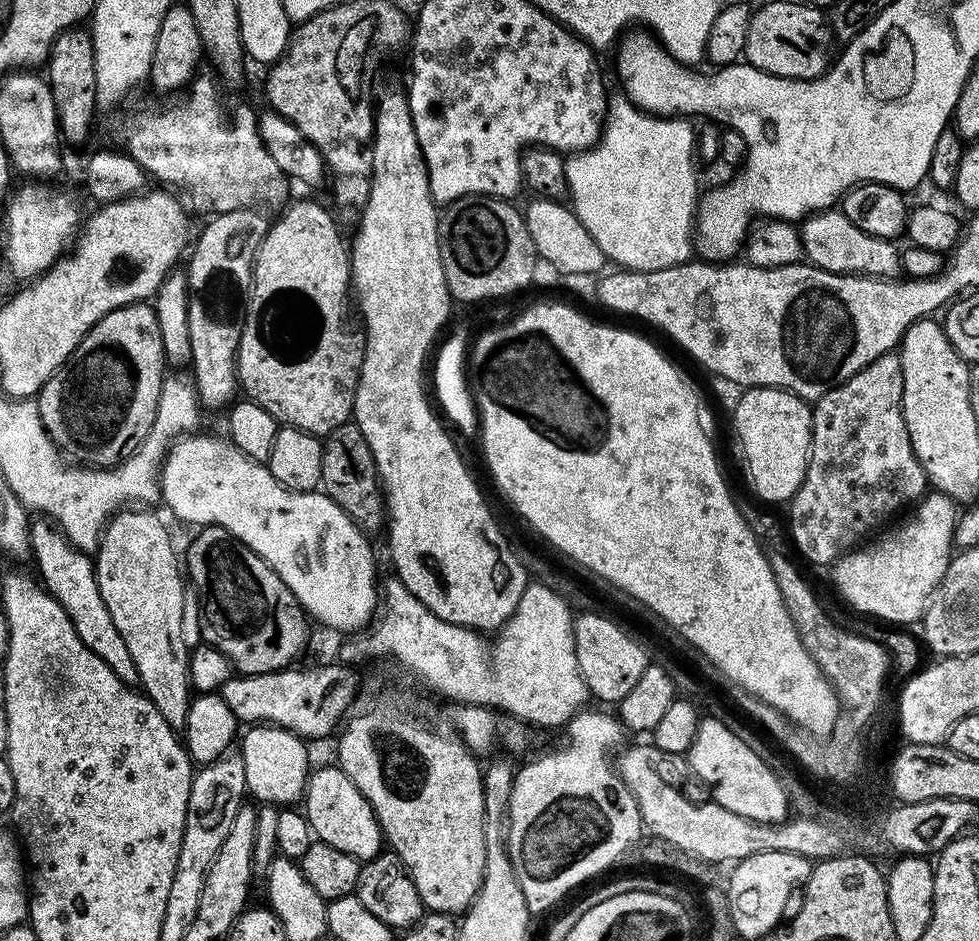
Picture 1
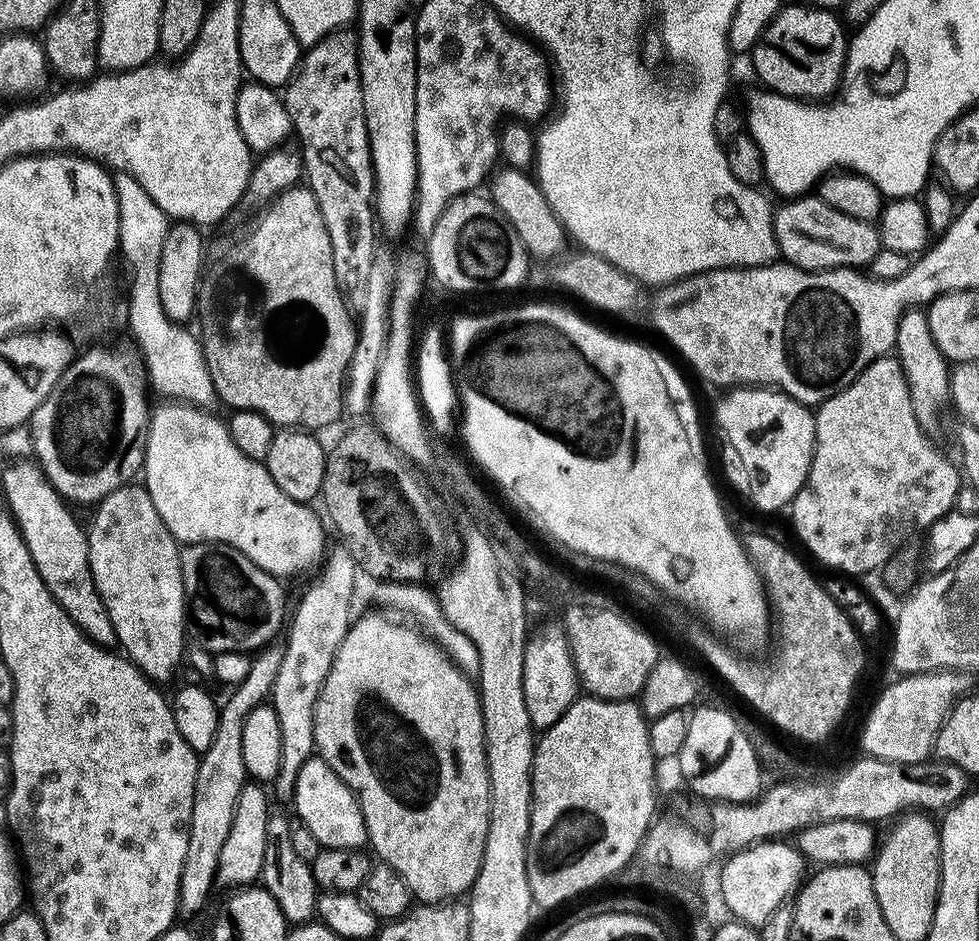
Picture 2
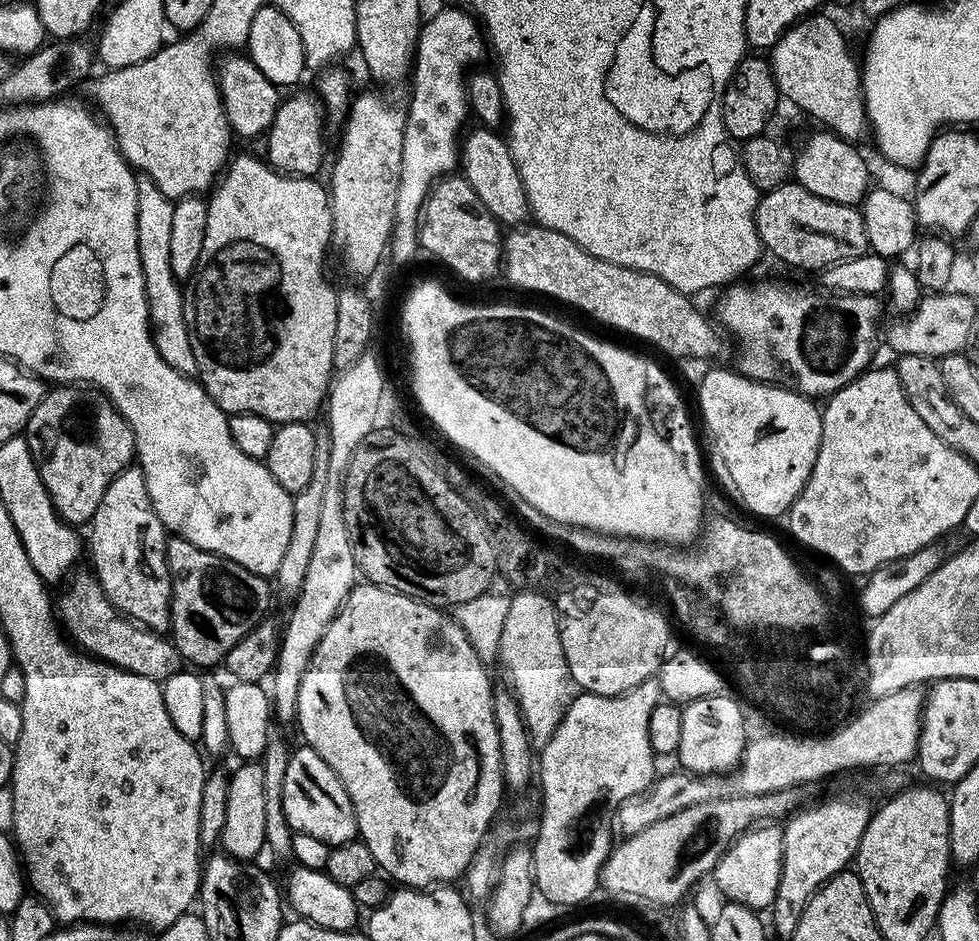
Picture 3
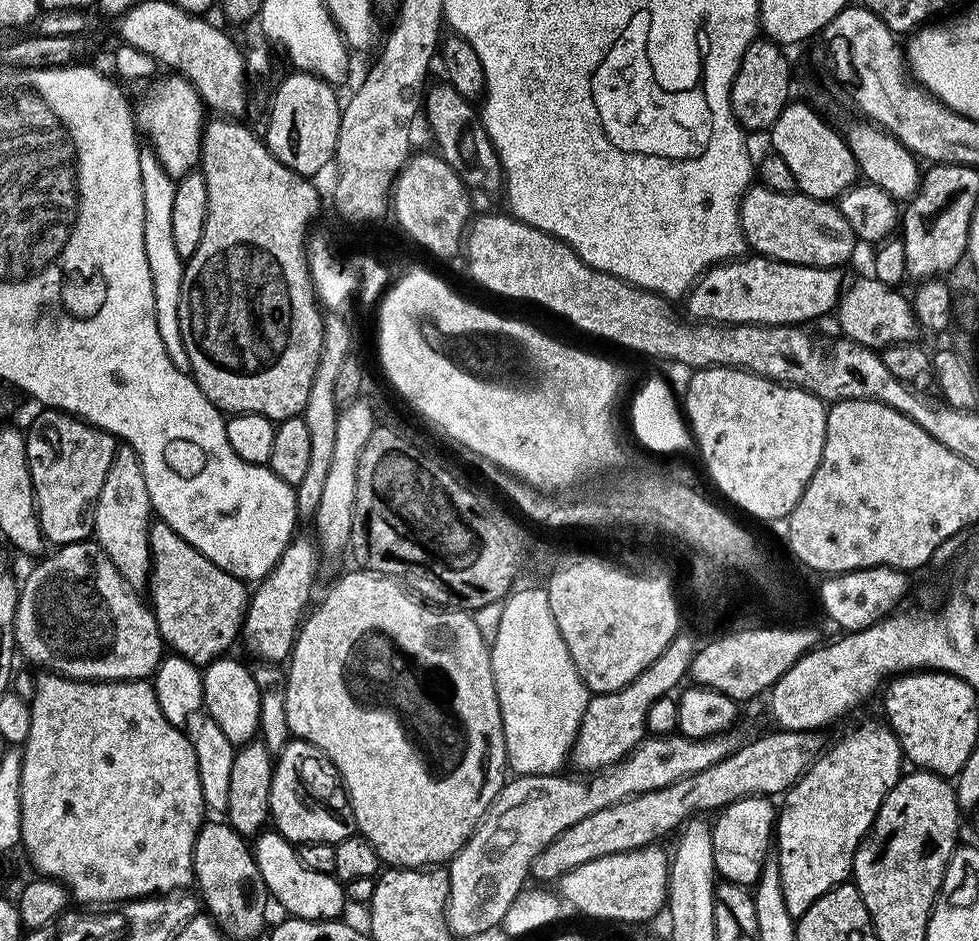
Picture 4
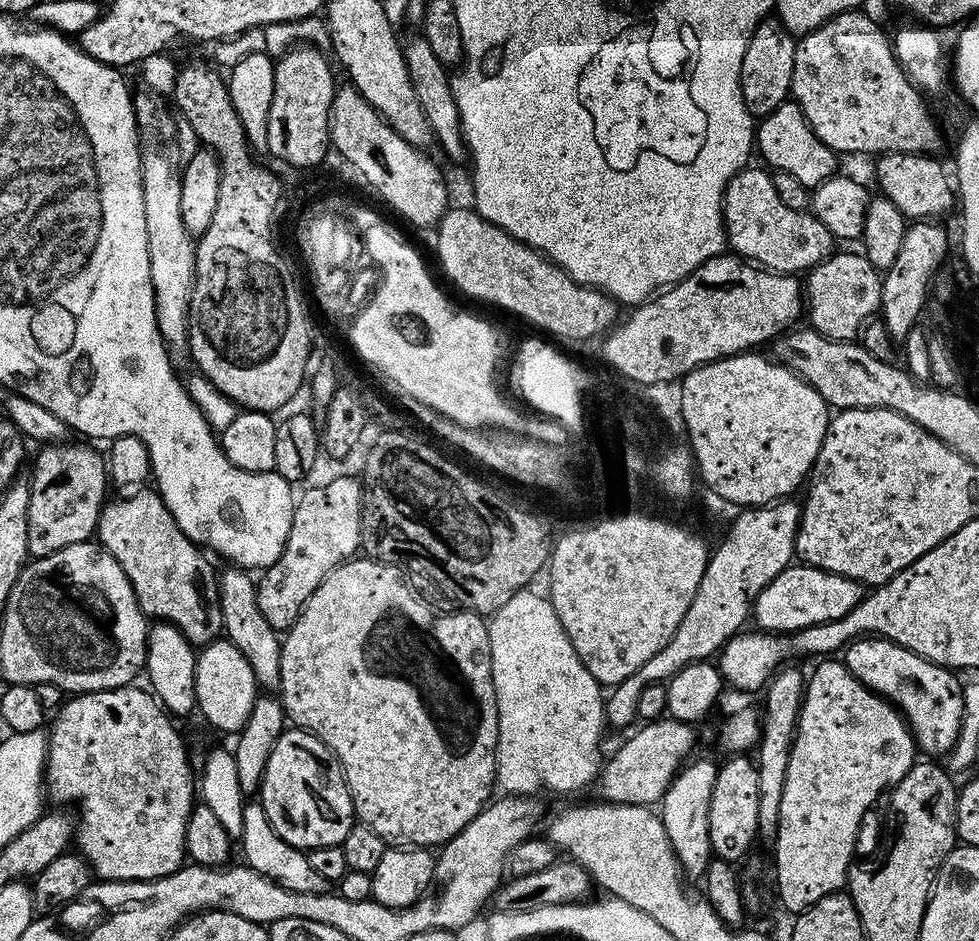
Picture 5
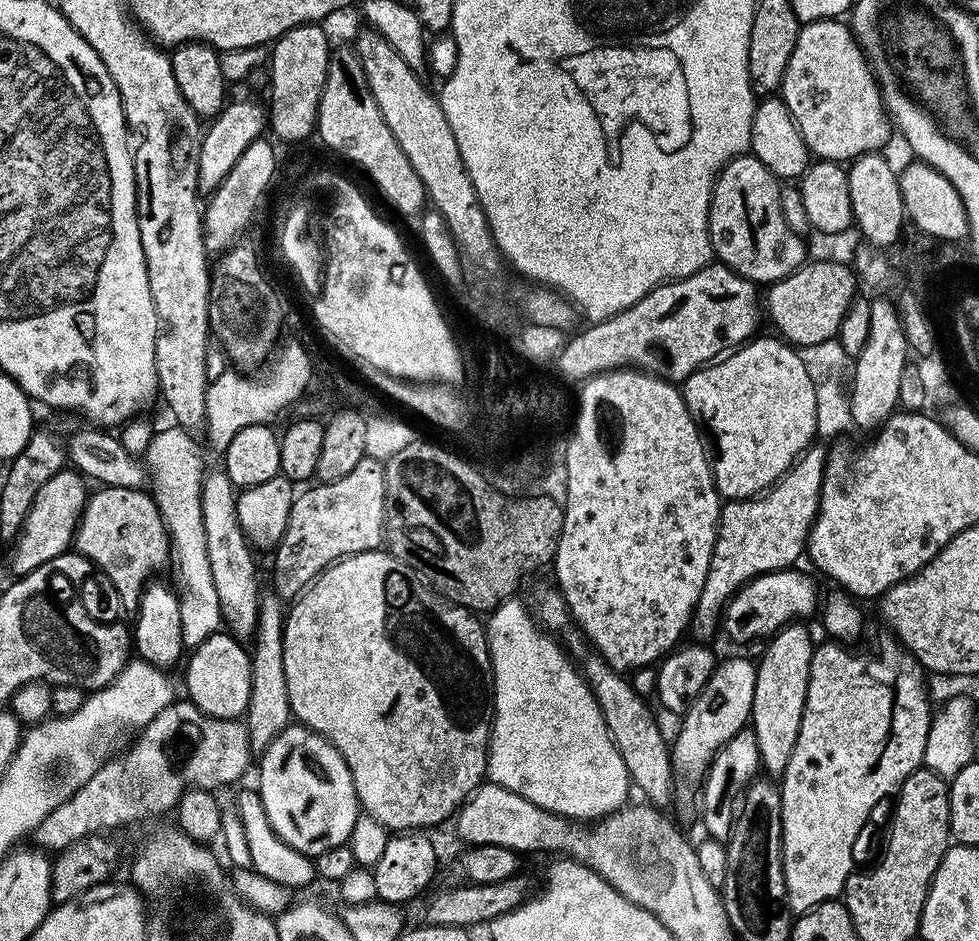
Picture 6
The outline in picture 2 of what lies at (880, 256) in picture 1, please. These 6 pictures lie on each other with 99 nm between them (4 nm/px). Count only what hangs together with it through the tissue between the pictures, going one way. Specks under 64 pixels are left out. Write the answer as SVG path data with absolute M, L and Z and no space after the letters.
M805 194L781 204L784 205L775 209L772 218L774 234L780 247L780 256L796 268L805 268L808 272L823 272L825 268L859 269L861 266L871 265L872 259L880 253L880 233L869 221L855 220L842 214L842 210L834 210L834 206L826 206L819 195Z

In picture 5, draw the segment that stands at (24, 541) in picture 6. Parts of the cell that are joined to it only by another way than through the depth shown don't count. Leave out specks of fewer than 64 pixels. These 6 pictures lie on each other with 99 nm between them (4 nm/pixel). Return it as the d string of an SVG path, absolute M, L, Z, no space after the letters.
M45 443L32 464L28 533L30 553L36 558L93 539L96 523L100 521L100 510L106 503L104 491L109 491L110 481L105 457L101 453L99 456L91 443L68 443Z

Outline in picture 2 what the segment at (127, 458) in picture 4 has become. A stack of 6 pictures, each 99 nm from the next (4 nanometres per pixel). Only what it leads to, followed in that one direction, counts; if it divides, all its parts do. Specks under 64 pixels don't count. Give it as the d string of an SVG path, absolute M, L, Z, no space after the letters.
M133 482L123 484L118 490L114 490L111 494L95 505L92 516L92 525L87 525L88 534L88 557L90 558L90 570L94 578L94 586L98 590L98 594L102 598L102 602L106 606L106 614L110 614L110 622L114 626L114 634L116 635L116 644L121 648L123 655L127 656L133 664L139 666L144 671L145 676L153 682L161 682L160 680L168 680L176 672L176 667L181 666L185 659L186 645L186 573L184 567L180 564L181 545L170 534L168 527L162 522L162 518L158 514L158 510L154 510L154 502L150 498L148 489L143 483Z

